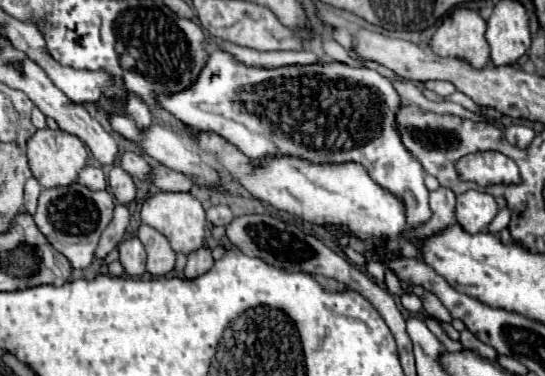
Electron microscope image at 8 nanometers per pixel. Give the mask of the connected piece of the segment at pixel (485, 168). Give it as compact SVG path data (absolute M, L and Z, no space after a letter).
M499 151L469 153L455 163L455 169L463 181L477 183L479 187L521 181L515 171L515 161Z

